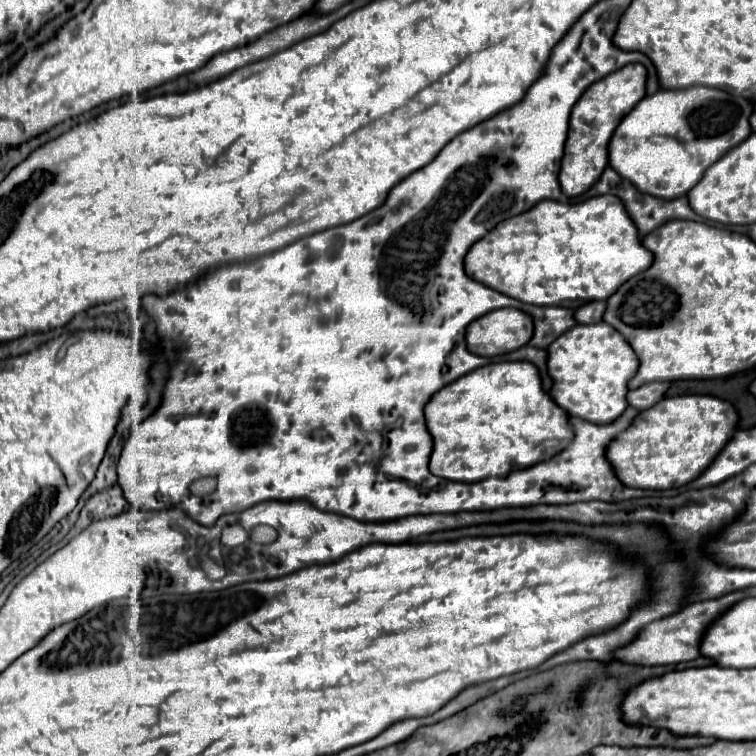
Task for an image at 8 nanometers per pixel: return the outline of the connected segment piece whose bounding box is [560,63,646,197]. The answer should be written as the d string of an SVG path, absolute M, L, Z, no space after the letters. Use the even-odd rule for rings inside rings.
M630 63L608 77L592 83L584 95L576 101L570 115L570 131L566 139L566 151L560 167L560 185L568 197L586 193L608 167L608 141L634 105L646 95L646 69L640 63Z

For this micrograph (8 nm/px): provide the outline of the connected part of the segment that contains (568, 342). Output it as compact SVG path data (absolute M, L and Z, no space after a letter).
M608 323L574 325L562 333L546 349L548 375L552 379L550 397L570 417L580 417L592 423L612 423L628 407L628 379L638 369L638 357L632 347Z

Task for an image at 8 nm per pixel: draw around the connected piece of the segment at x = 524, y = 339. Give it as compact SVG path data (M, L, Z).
M496 309L474 319L466 329L466 343L474 355L494 357L510 353L530 341L532 319L518 309Z

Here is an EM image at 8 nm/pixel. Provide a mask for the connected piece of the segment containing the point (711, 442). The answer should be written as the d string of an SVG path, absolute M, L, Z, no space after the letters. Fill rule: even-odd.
M682 395L682 397L664 397L656 405L652 405L646 411L640 411L632 425L616 437L606 447L606 457L616 473L616 477L626 487L638 487L638 489L672 489L682 487L690 481L694 481L724 449L724 445L732 439L734 429L738 423L736 409L718 397L712 395Z

